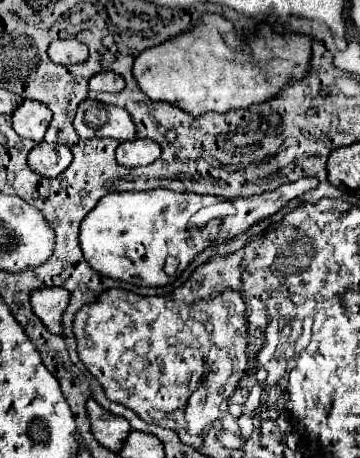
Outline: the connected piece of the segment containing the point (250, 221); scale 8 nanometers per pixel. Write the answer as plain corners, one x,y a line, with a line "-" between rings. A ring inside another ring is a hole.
302,178
294,184
284,184
274,192
264,192
252,198
236,198
232,200
236,208
236,216
230,216
222,222
210,222
200,230
186,230
190,216
202,206
210,206
216,202
216,196
202,194
176,194
172,190
156,188
146,192
114,192
104,196
94,210
82,220
80,226
80,246
86,262
102,276
124,280
134,286
164,286
168,284
168,274
164,272
166,256
178,258
178,268
182,274
186,266
210,246
218,246
230,242
238,234
246,232
254,224
264,218
276,214
290,200
310,192
318,186
318,178

